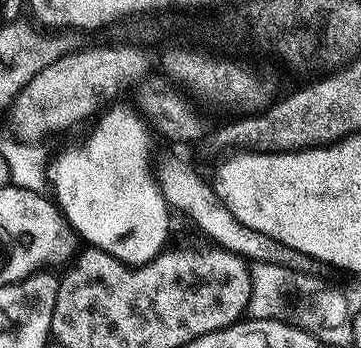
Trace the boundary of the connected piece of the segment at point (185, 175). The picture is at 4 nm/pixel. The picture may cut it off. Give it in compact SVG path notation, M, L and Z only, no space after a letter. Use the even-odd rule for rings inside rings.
M165 157L161 161L161 166L156 166L155 180L157 187L161 191L161 197L170 210L182 213L189 221L194 221L207 236L210 237L212 244L218 248L225 249L231 254L235 254L249 263L261 263L277 265L288 274L311 275L313 277L325 277L331 273L331 267L317 261L313 256L296 251L295 248L271 239L271 235L263 235L263 231L254 231L252 227L247 227L247 223L239 223L227 211L224 200L219 196L218 190L213 189L188 165L185 161L180 161L177 157Z

